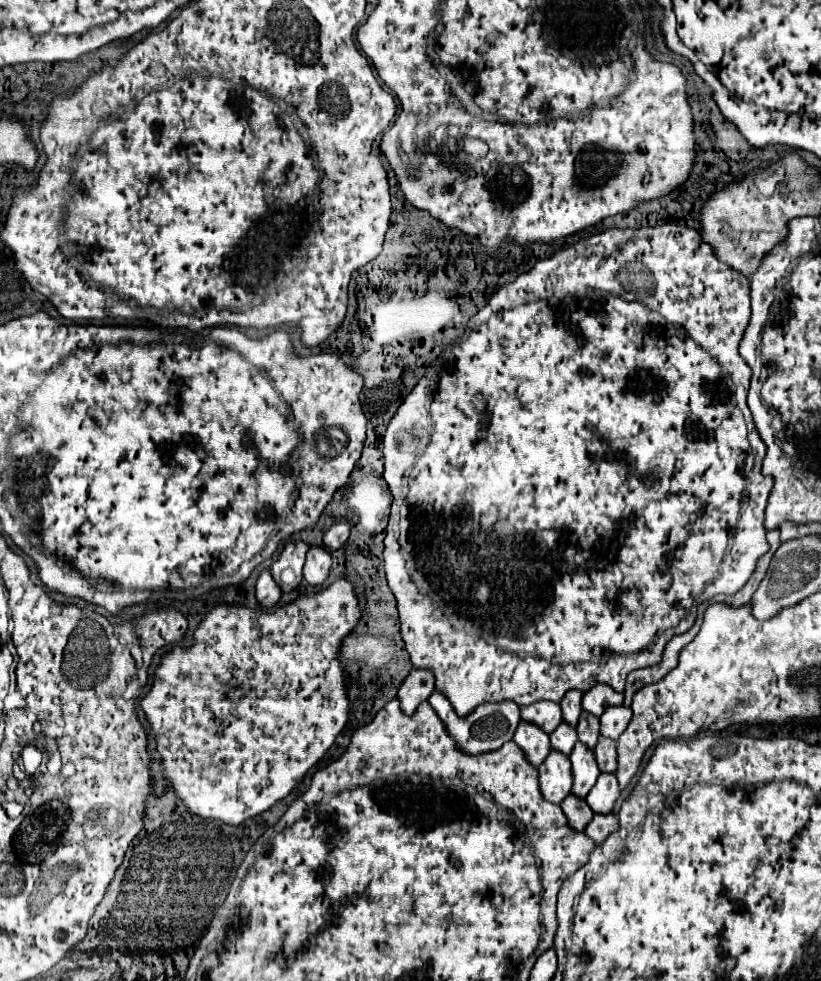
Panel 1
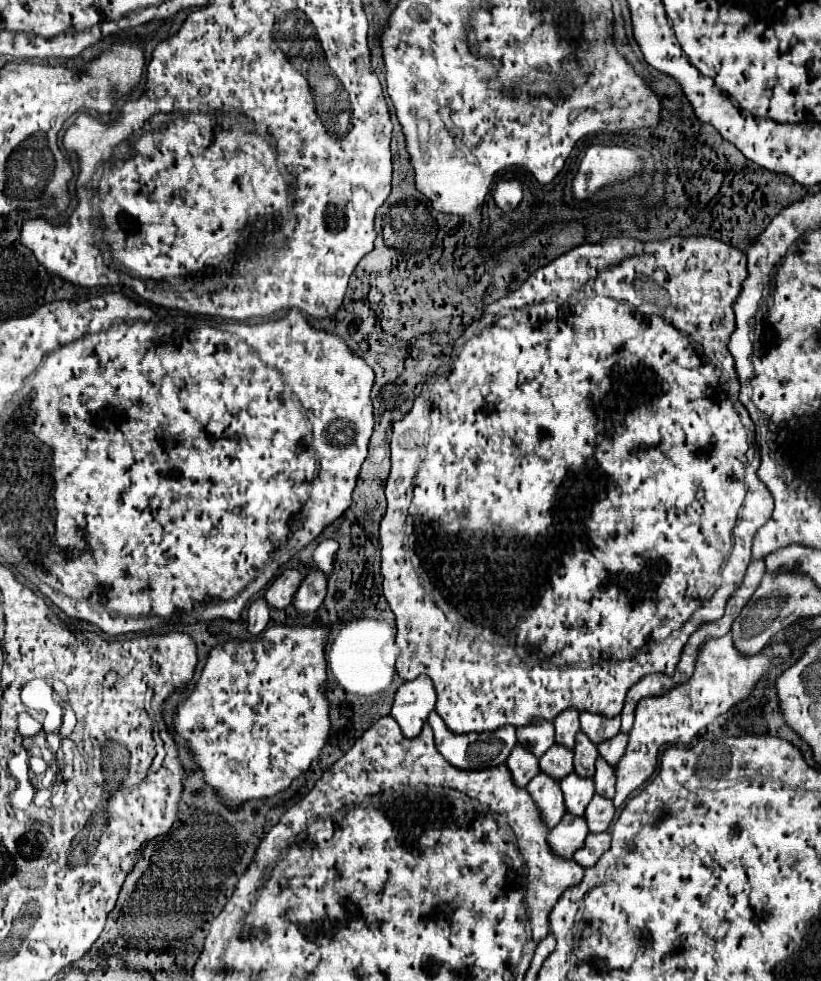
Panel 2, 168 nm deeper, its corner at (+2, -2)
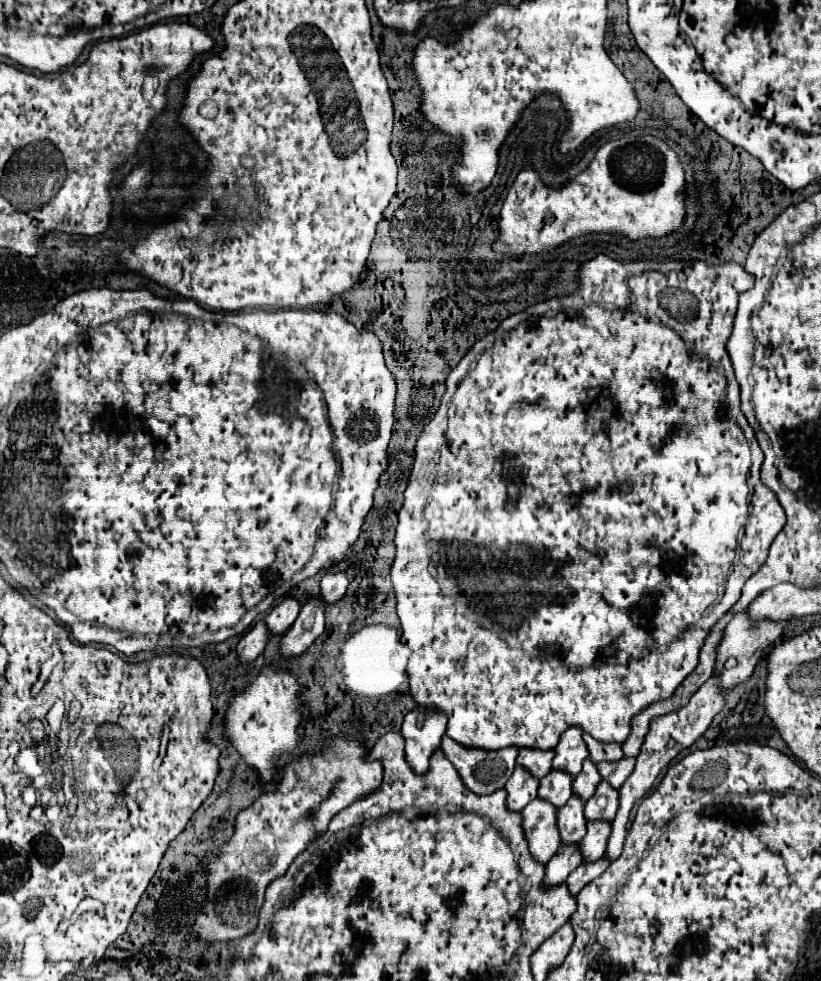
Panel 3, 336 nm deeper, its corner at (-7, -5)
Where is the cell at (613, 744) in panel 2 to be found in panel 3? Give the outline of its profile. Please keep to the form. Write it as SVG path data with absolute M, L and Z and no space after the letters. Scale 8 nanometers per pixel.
M622 757L620 761L604 761L602 765L596 765L602 779L606 779L614 789L620 789L620 785L628 779L628 775L634 769L634 757Z

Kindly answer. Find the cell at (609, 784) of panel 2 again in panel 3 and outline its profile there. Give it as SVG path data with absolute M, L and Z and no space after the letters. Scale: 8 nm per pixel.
M600 781L596 793L586 801L586 809L584 809L586 819L588 821L594 821L594 819L612 821L616 811L618 811L618 791L610 789L606 781Z

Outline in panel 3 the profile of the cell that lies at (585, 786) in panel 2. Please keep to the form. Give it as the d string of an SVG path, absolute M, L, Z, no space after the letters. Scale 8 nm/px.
M576 793L562 809L558 809L558 829L564 843L580 841L586 835L586 817L582 817L582 809L584 801Z

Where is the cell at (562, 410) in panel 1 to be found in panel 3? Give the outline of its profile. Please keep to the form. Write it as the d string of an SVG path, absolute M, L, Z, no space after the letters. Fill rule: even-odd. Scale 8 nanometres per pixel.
M600 253L578 269L576 293L566 295L562 299L548 299L544 303L528 307L528 309L558 309L558 311L548 311L540 317L530 315L526 319L520 313L510 315L502 323L516 323L516 327L496 329L494 343L488 349L484 349L480 357L478 353L474 353L476 351L474 349L476 343L474 343L472 349L460 359L460 363L448 375L446 393L442 397L440 411L436 411L436 415L440 417L434 417L434 421L430 421L416 439L414 463L412 463L408 485L404 491L404 505L398 515L398 527L396 527L396 537L394 537L396 559L392 563L392 585L394 585L394 595L398 601L402 639L404 643L412 647L412 657L408 663L410 693L418 705L434 707L448 715L448 737L452 737L456 743L466 745L466 747L482 747L482 749L502 749L508 745L554 749L558 745L560 735L566 731L568 725L580 725L598 741L624 743L630 733L630 719L638 711L648 707L650 703L670 697L674 689L686 679L686 675L690 675L690 671L696 669L698 651L702 649L706 637L710 635L710 629L718 623L718 619L728 609L734 607L746 579L754 575L760 569L760 565L766 561L768 547L778 535L778 531L784 527L786 515L774 491L768 489L760 481L760 465L764 461L764 455L756 441L754 429L748 425L744 413L740 411L740 385L734 377L730 355L726 353L726 341L732 333L734 315L738 307L738 295L748 291L752 285L754 285L754 275L746 273L746 269L734 261L720 263L720 265L708 265L704 261L686 261L686 265L682 265L680 261L620 263ZM630 273L634 273L634 283L632 283ZM628 291L630 291L630 305L628 305ZM590 303L598 303L598 305L590 305ZM600 303L610 303L610 305L600 305ZM568 305L578 305L578 309L572 309ZM618 305L628 305L628 307L634 305L634 307L618 309ZM652 317L658 317L658 319L652 319ZM660 321L666 321L666 325ZM674 329L678 329L680 337ZM682 337L694 343L696 353L690 353L690 345L686 345ZM698 355L710 361L702 361L702 357ZM714 365L722 367L726 377L722 377L722 373L718 373ZM726 381L728 381L728 393L726 393ZM726 397L738 423L734 421L730 409L726 409ZM446 405L448 405L448 411L446 411ZM444 413L446 413L446 427L444 427ZM444 431L446 431L446 437L444 437ZM742 431L746 437L742 437ZM746 439L750 447L746 445ZM442 441L446 443L442 445ZM750 449L752 449L752 465L750 465ZM746 469L750 469L748 477L746 477ZM746 485L750 491L746 489ZM746 497L748 497L748 521L746 521ZM740 529L742 529L742 541L738 541ZM734 549L736 549L736 557L734 557ZM720 587L722 587L722 597L718 597ZM456 611L462 617L458 617ZM540 649L548 649L548 651L540 651ZM650 649L656 649L656 651L650 651ZM644 653L646 657L642 657ZM622 655L630 659L638 657L638 661L624 661L624 665L622 663L598 665L598 667L592 665L596 659L604 659L604 657L616 659ZM562 665L564 667L588 665L588 667L564 669Z

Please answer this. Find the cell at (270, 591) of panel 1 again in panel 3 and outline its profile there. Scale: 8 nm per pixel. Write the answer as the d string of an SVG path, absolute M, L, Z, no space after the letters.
M256 621L256 625L246 635L242 635L242 639L240 639L238 647L236 647L240 661L244 661L244 663L254 661L264 651L268 637L270 637L270 631L266 629L266 623Z

